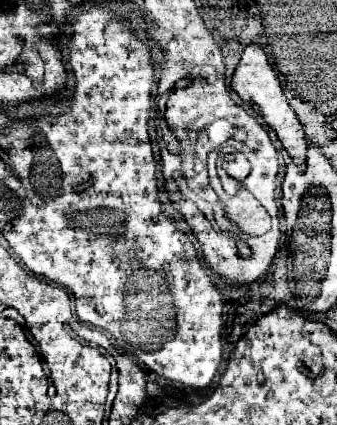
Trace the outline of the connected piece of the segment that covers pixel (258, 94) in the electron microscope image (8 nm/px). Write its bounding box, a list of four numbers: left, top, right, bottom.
[231,44,307,170]

